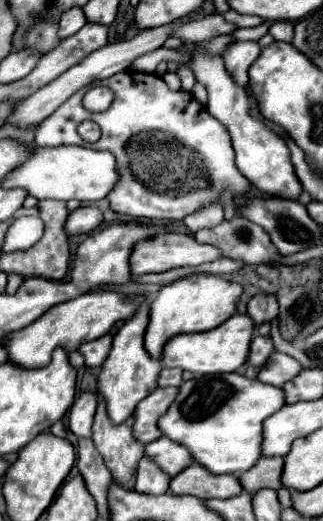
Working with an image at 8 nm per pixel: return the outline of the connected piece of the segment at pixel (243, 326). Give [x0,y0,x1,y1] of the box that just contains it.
[160,313,254,375]

